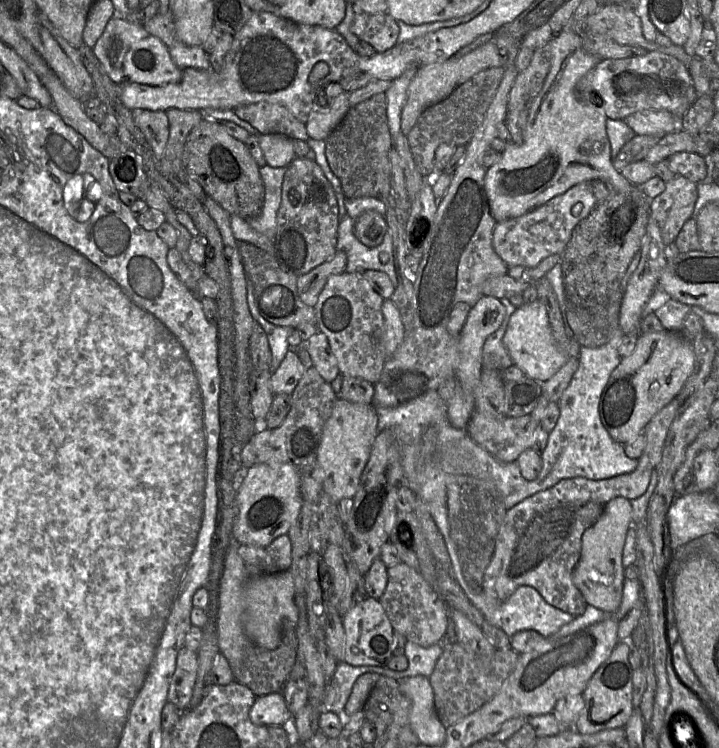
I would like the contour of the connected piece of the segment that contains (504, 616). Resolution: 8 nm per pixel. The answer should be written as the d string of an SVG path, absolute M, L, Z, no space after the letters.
M443 537L452 564L452 574L457 578L457 582L466 594L471 603L478 608L487 621L501 628L508 636L512 636L520 630L534 630L543 637L554 639L569 636L589 625L605 619L622 619L628 612L635 607L641 598L641 584L638 579L625 579L623 584L623 596L619 608L614 613L605 612L592 605L587 605L585 612L580 616L573 616L564 612L545 601L541 594L533 587L528 585L519 586L506 600L496 600L488 597L484 592L475 593L466 583L458 553L450 537Z

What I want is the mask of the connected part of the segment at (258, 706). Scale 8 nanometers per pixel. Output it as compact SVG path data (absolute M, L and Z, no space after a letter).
M282 692L256 697L249 711L249 719L253 724L266 727L288 726L292 718Z

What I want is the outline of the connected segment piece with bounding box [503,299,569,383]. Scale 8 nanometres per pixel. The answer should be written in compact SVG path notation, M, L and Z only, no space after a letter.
M539 300L524 303L510 316L503 345L525 377L536 380L539 383L548 381L567 361L568 356L559 350L553 340L547 309Z

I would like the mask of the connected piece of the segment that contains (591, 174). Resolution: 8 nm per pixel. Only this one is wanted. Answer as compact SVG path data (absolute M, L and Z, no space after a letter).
M573 27L563 29L549 43L551 66L542 89L530 104L528 115L531 114L531 123L524 133L523 143L521 147L509 147L507 142L501 159L488 167L485 174L485 190L490 211L497 223L520 216L584 181L602 180L620 193L629 193L641 187L633 185L613 166L606 131L607 115L603 108L580 100L576 93L578 81L601 59L585 51L581 32Z

